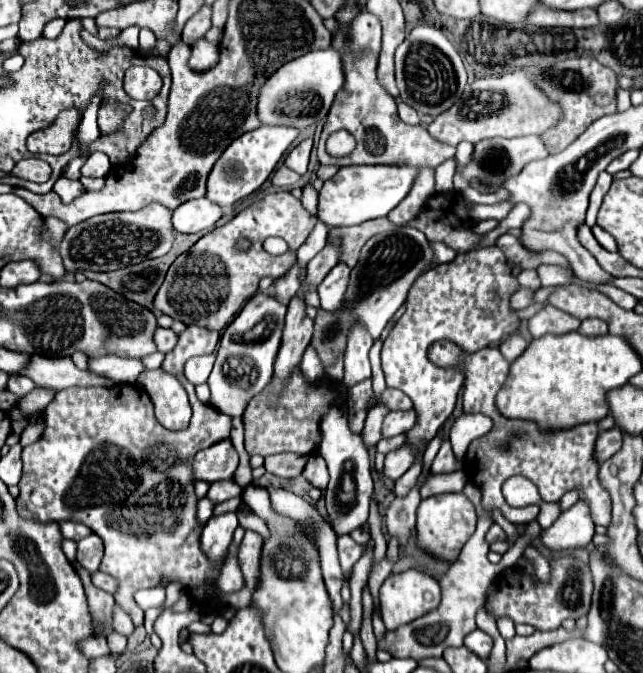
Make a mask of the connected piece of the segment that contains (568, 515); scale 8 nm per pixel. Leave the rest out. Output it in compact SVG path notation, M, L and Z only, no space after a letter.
M579 499L571 509L563 511L559 519L541 533L541 541L551 551L565 551L575 547L587 547L595 535L595 525L591 521L591 511L583 499Z

